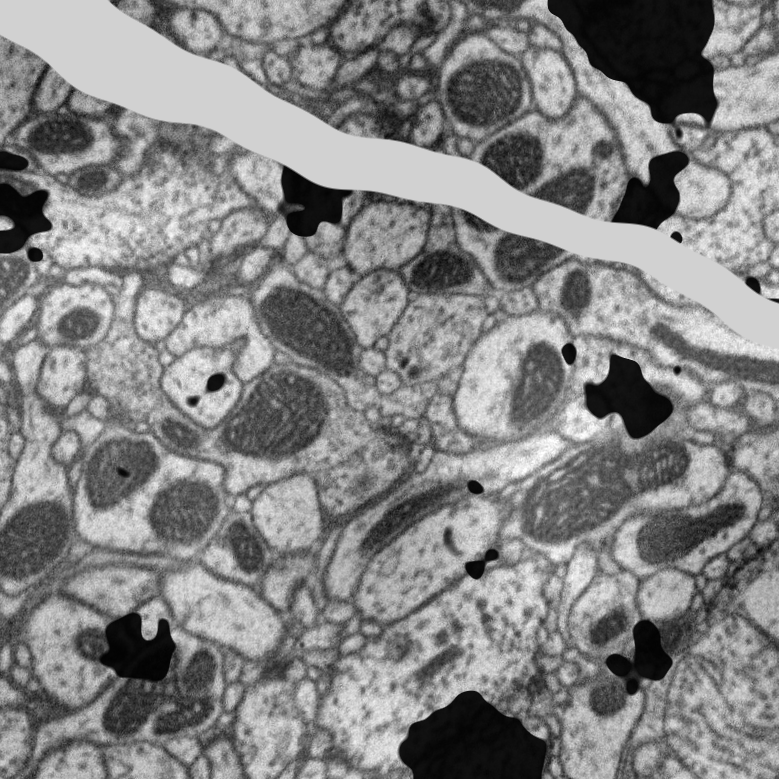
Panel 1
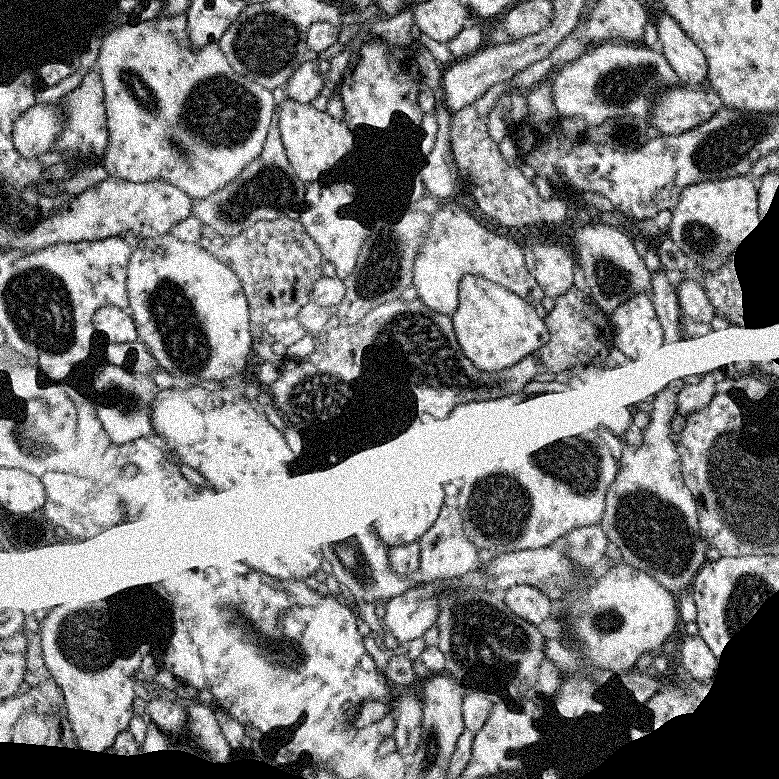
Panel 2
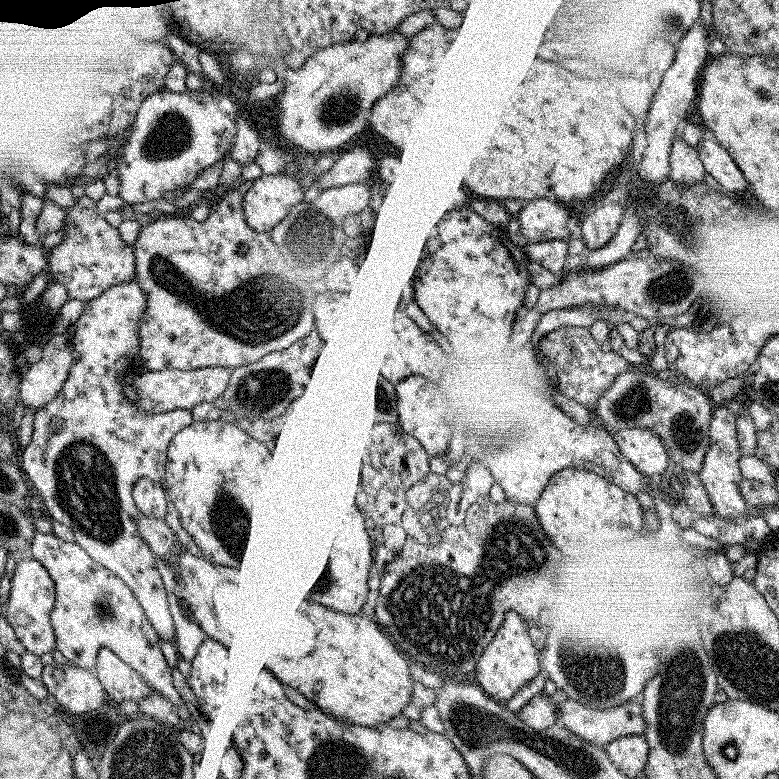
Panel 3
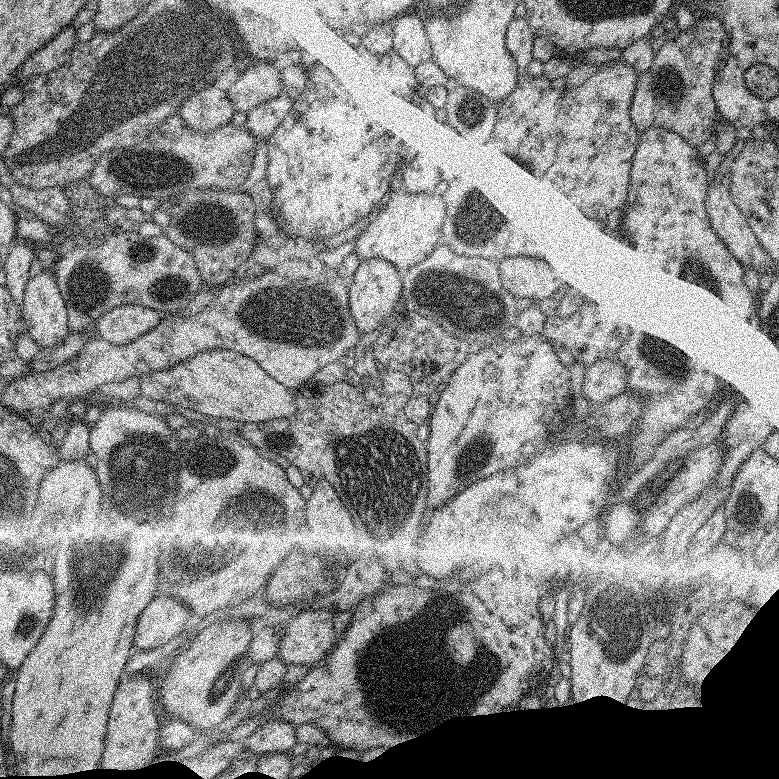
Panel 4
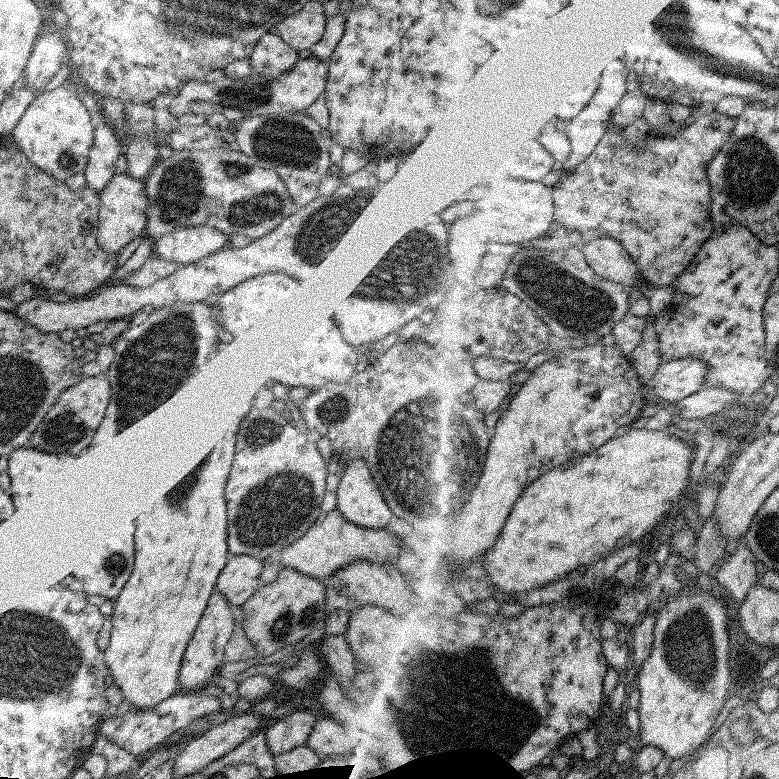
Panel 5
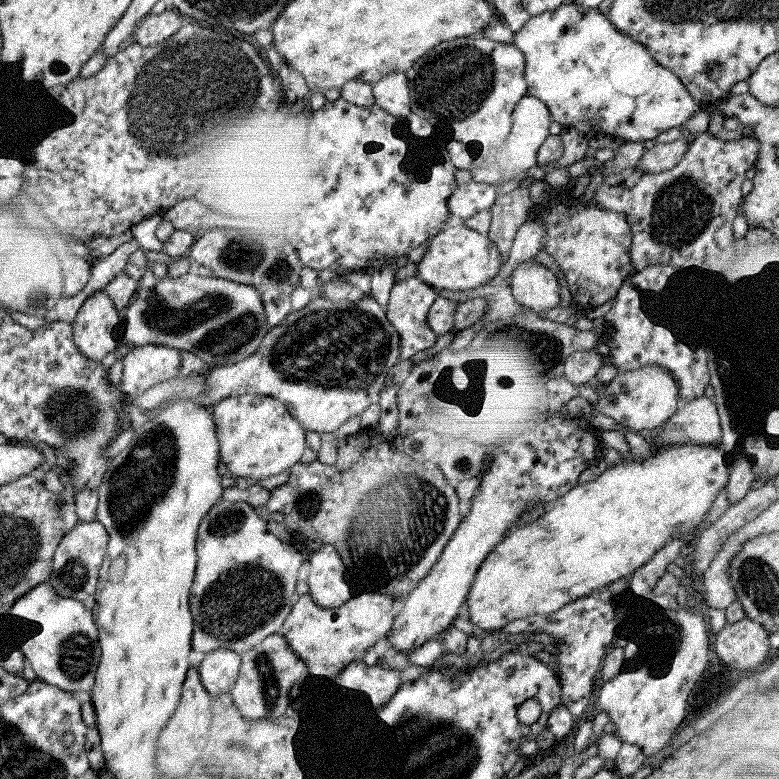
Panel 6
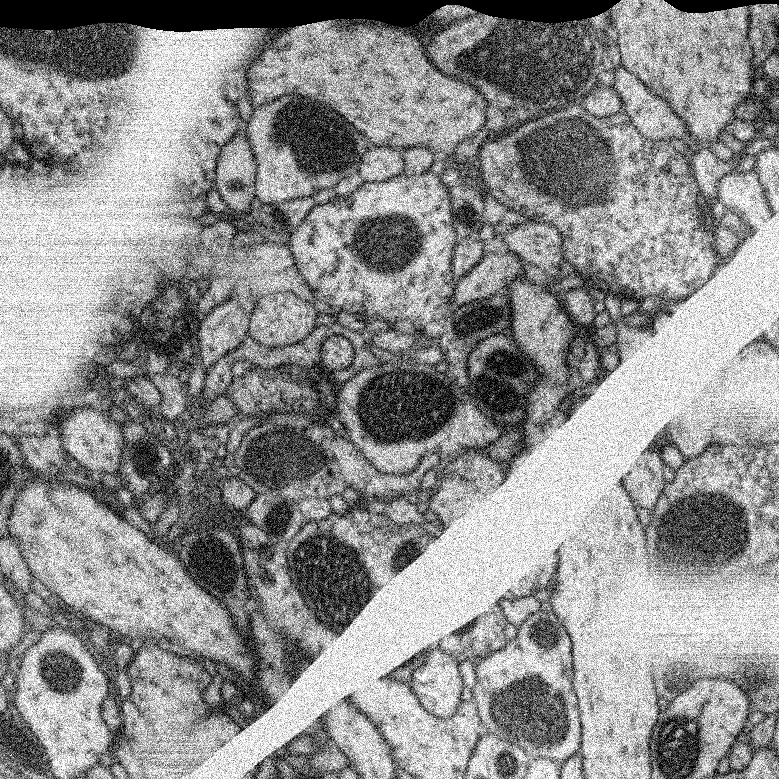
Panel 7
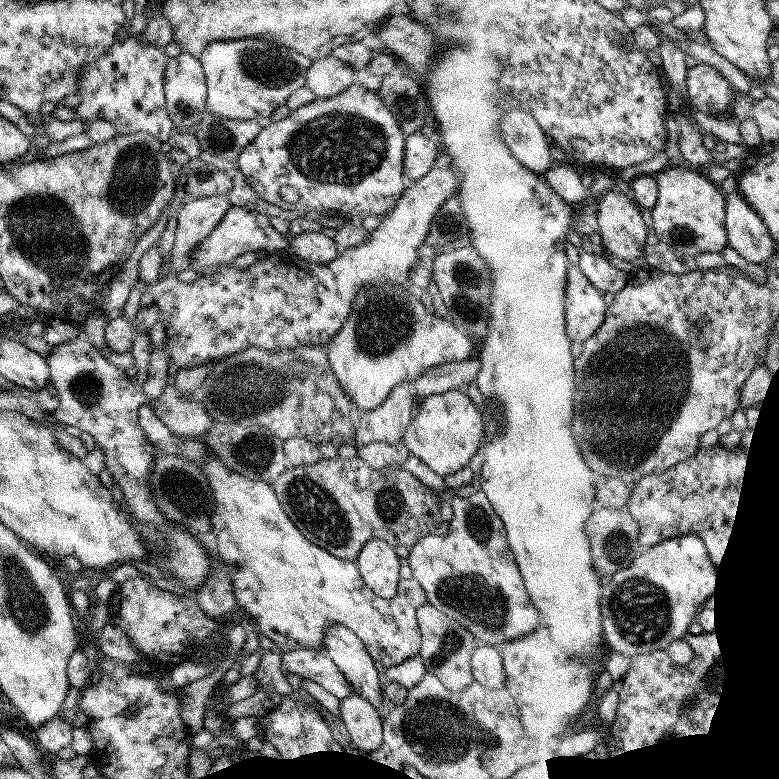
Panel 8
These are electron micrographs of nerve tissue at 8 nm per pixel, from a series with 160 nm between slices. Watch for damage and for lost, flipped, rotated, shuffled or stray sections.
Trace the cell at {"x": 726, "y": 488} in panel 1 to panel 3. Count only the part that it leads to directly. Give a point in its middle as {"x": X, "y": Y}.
{"x": 92, "y": 607}

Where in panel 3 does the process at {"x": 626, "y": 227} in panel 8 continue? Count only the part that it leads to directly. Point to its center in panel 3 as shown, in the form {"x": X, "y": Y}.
{"x": 719, "y": 472}

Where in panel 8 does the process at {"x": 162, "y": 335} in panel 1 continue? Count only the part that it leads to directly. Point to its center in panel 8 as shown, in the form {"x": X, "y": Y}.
{"x": 585, "y": 310}

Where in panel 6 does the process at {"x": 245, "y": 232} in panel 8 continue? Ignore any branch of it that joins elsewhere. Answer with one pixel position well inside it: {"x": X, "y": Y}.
{"x": 460, "y": 259}

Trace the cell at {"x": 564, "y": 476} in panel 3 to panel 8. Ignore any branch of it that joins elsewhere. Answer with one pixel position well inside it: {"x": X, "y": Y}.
{"x": 447, "y": 431}

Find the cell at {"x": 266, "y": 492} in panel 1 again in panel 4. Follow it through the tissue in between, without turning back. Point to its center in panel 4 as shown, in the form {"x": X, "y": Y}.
{"x": 330, "y": 525}

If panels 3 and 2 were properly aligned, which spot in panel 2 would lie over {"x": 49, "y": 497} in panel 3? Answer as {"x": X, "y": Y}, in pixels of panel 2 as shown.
{"x": 2, "y": 308}

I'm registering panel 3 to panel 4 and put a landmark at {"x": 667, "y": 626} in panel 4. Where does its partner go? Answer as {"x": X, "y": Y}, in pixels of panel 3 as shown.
{"x": 82, "y": 758}

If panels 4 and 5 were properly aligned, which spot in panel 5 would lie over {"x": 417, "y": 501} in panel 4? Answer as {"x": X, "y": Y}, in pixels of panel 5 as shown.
{"x": 464, "y": 497}

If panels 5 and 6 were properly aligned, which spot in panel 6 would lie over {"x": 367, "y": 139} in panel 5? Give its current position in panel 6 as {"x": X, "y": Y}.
{"x": 335, "y": 256}

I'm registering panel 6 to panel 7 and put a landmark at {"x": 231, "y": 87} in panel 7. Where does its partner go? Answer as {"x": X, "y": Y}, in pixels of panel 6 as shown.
{"x": 529, "y": 33}

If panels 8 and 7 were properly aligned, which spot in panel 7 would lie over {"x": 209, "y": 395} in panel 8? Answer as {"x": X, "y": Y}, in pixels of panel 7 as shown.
{"x": 240, "y": 464}

